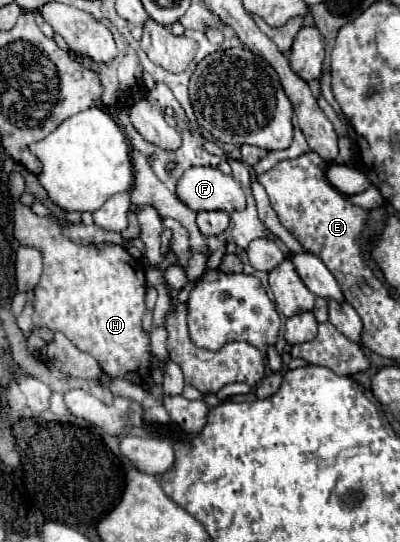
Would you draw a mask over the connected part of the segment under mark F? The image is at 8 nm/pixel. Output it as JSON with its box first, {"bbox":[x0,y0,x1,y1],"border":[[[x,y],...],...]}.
{"bbox":[176,166,246,212],"border":[[[210,166],[186,170],[176,186],[176,194],[194,212],[240,212],[246,208],[246,188],[232,174]]]}

